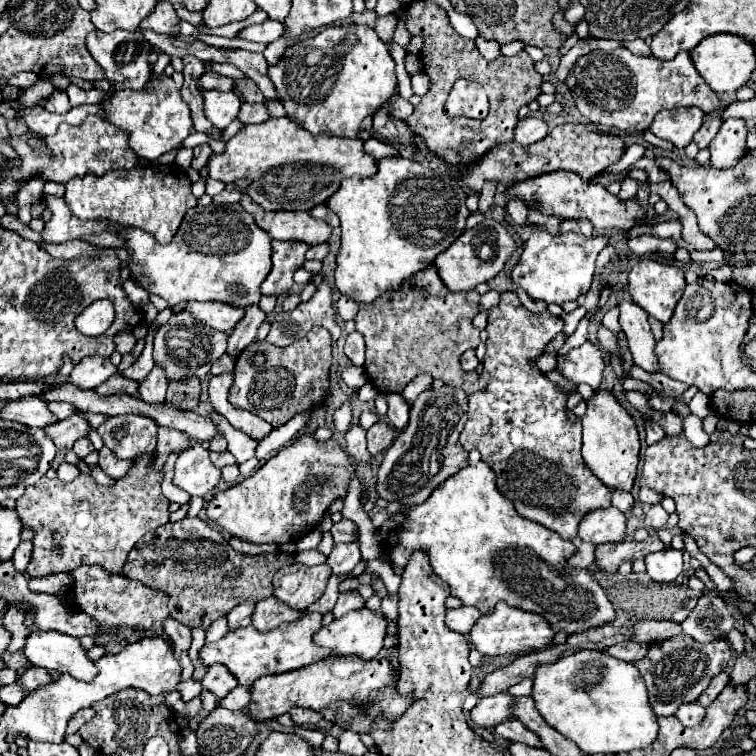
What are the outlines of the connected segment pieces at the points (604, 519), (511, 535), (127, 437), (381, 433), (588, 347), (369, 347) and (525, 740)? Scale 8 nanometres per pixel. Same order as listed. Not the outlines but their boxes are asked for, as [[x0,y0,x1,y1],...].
[[578,506,626,544],[382,462,616,636],[98,414,156,460],[368,422,396,456],[558,342,604,390],[356,266,480,394],[496,720,544,748]]

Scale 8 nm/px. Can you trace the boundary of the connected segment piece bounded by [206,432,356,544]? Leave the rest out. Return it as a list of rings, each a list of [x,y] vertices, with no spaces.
[[[312,434],[298,436],[290,446],[282,448],[276,456],[272,456],[256,474],[250,478],[234,484],[232,488],[218,492],[206,506],[208,518],[218,524],[222,530],[226,530],[230,536],[248,540],[252,544],[286,544],[286,542],[298,542],[304,538],[328,512],[328,508],[336,500],[344,500],[350,488],[350,478],[356,474],[356,464],[350,460],[350,456],[342,450],[342,446],[336,440],[320,442]]]

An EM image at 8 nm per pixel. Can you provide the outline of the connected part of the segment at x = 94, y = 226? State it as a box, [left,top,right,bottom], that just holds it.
[42,196,112,244]

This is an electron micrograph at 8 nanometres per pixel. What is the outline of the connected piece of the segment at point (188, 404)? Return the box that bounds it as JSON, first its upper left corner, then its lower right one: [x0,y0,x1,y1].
[166,380,200,410]

